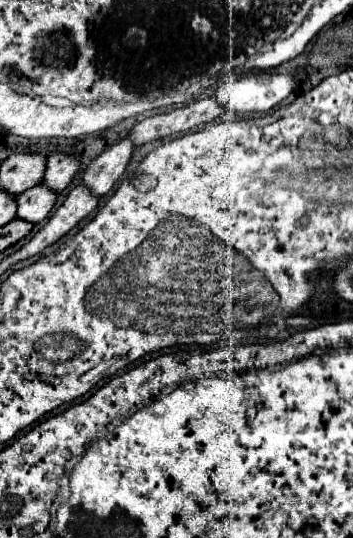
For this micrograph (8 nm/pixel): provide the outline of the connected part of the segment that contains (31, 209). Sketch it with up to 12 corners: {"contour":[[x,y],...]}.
{"contour":[[36,185],[16,199],[16,217],[40,223],[56,203],[56,193]]}

